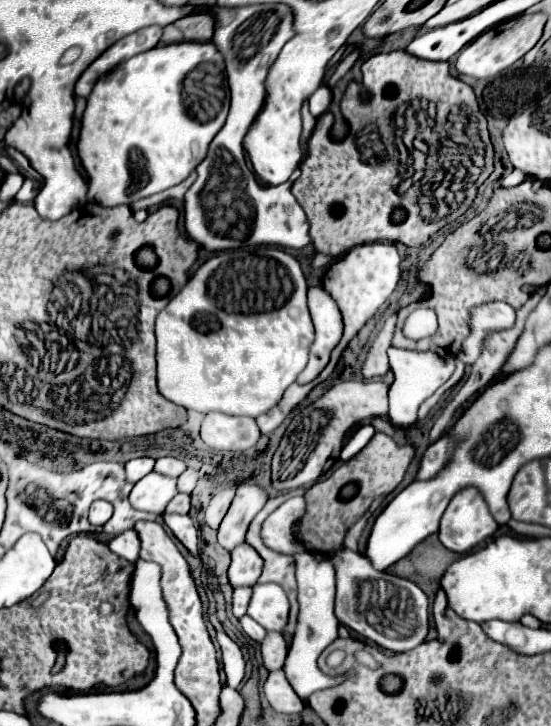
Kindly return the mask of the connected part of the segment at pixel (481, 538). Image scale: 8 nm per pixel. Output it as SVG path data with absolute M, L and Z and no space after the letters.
M466 487L466 489L460 489L448 509L444 511L442 515L442 521L440 521L440 541L446 549L454 551L454 553L468 553L470 549L474 549L476 545L484 543L488 537L492 537L498 529L498 523L494 521L482 493L474 487Z

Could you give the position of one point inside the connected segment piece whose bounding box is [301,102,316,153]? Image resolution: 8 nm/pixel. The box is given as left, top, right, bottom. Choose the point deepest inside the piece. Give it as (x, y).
(308, 121)

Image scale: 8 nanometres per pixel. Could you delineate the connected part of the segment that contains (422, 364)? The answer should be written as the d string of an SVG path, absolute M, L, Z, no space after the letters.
M388 349L390 369L394 373L394 383L388 389L388 421L394 427L408 429L418 419L418 407L424 399L428 399L442 383L448 381L448 377L454 373L454 359L452 357L440 357L432 351L410 351L410 349Z

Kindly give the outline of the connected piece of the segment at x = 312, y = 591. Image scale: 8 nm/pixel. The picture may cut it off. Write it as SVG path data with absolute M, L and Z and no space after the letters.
M310 552L296 555L296 579L298 579L298 603L300 603L300 615L298 615L298 627L294 631L286 661L284 661L284 673L294 687L296 695L304 701L320 689L328 689L344 682L350 673L342 676L330 677L322 673L316 665L318 655L338 637L338 627L334 619L334 601L336 595L335 569L328 559L316 561Z

